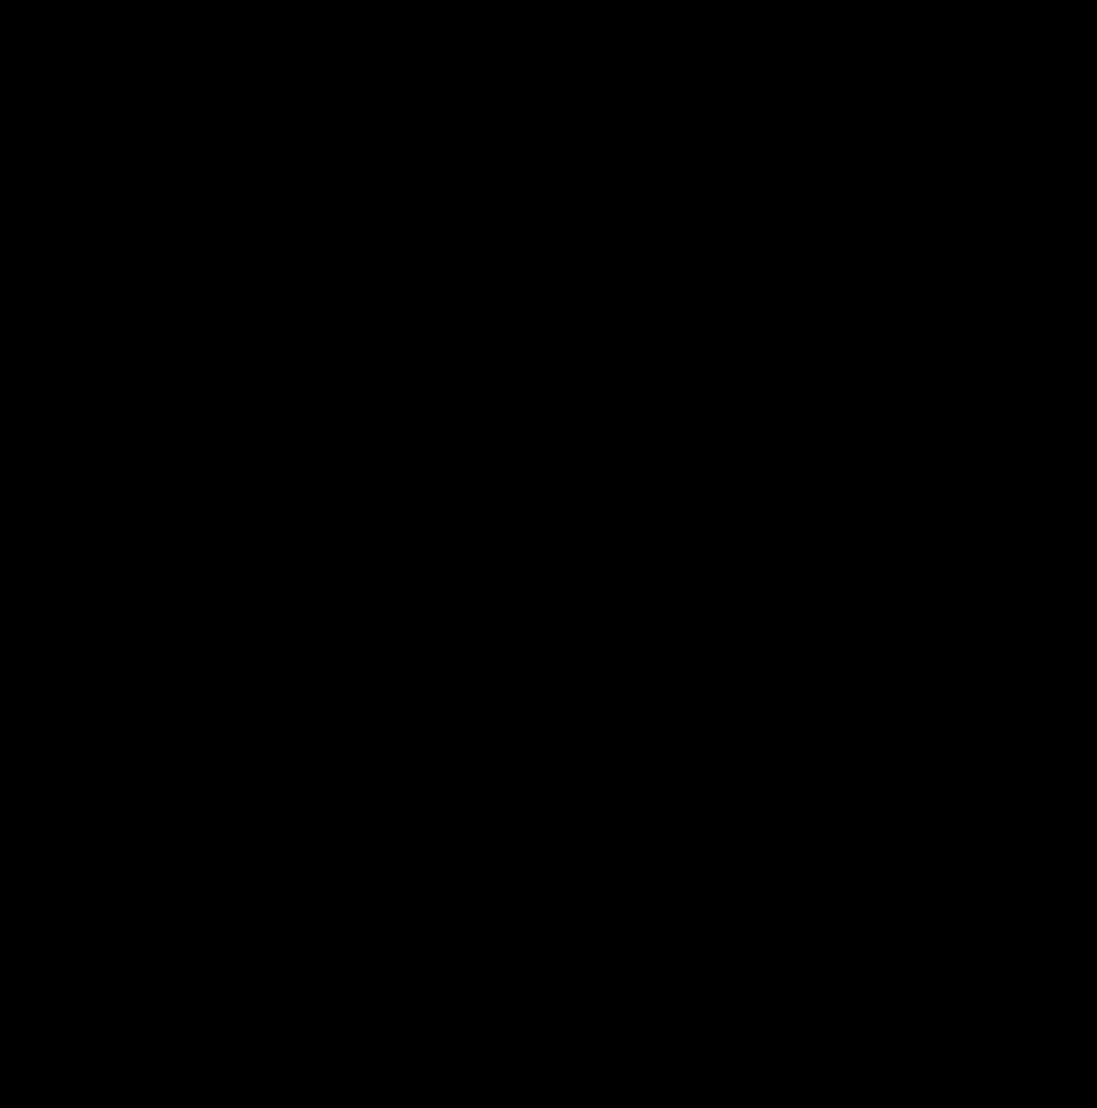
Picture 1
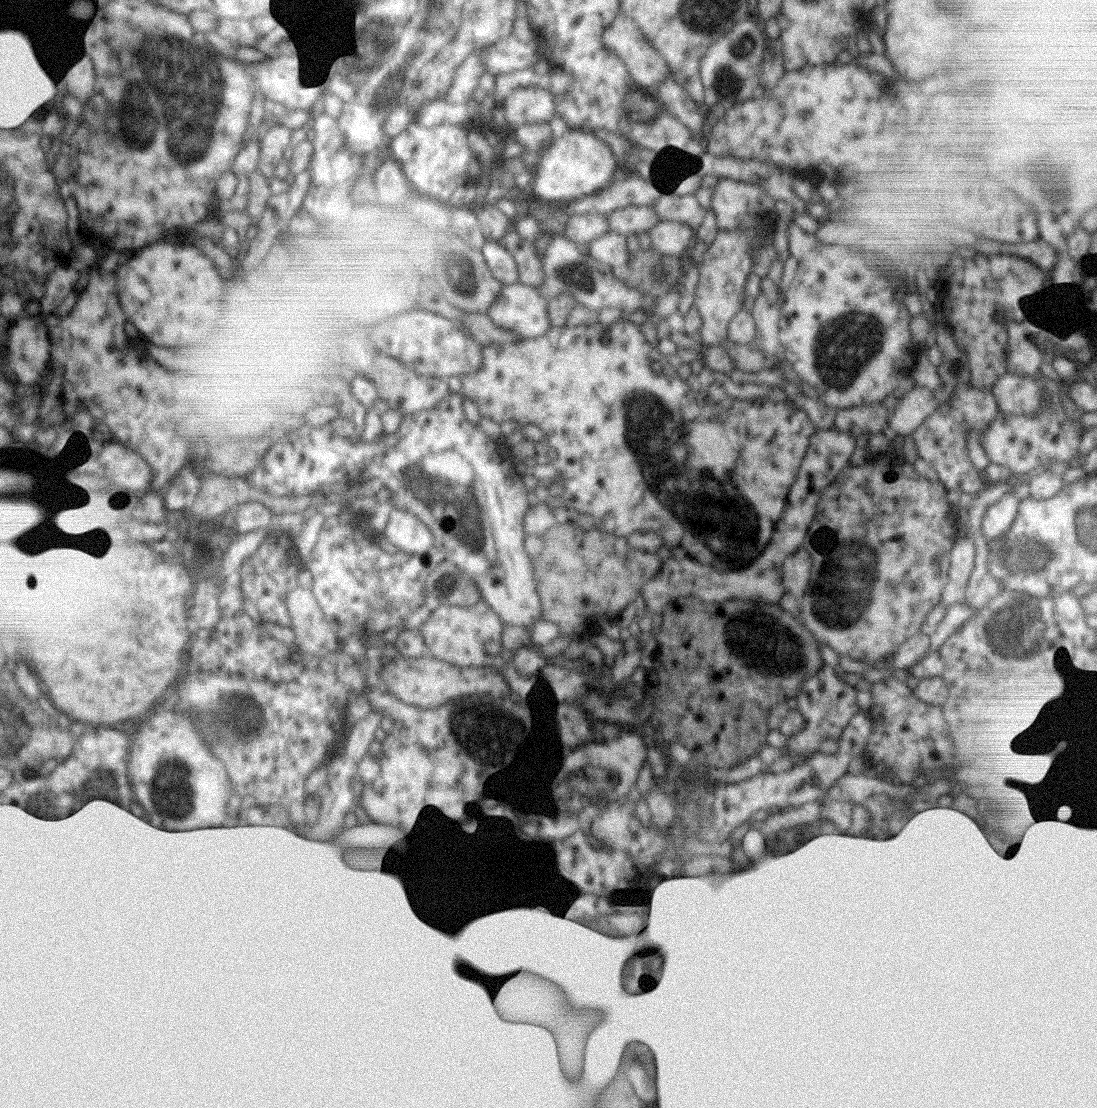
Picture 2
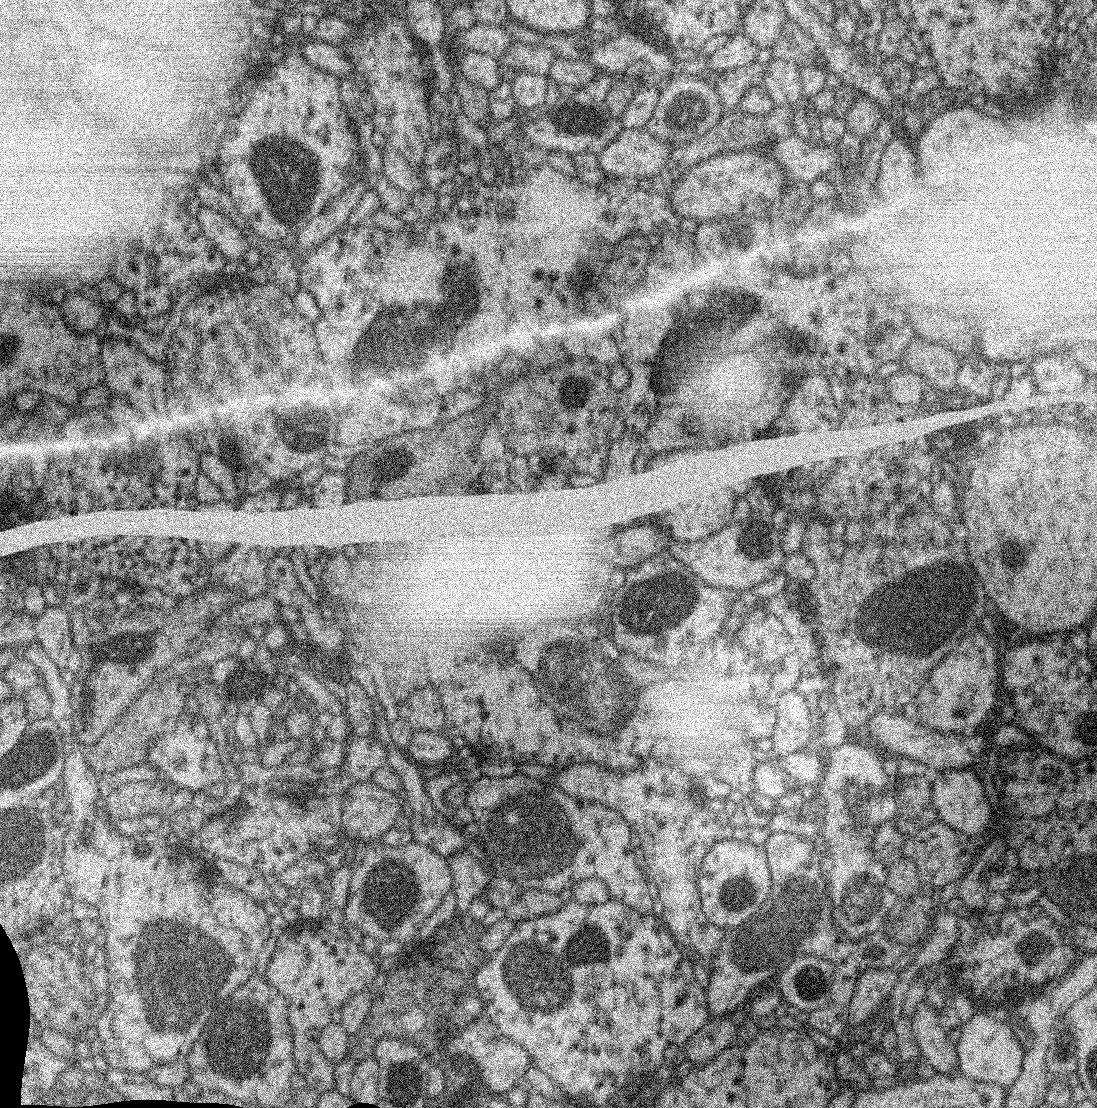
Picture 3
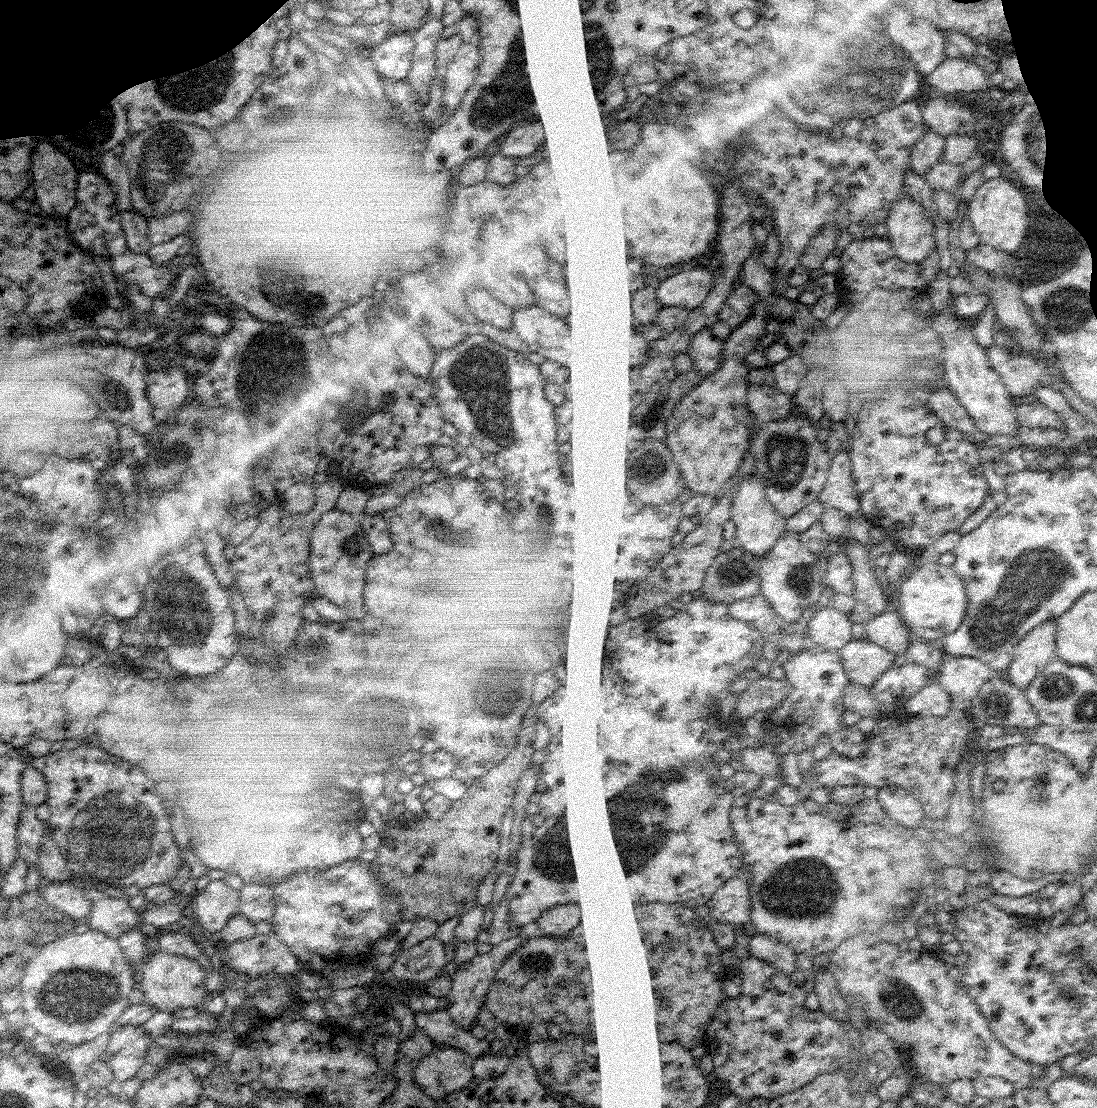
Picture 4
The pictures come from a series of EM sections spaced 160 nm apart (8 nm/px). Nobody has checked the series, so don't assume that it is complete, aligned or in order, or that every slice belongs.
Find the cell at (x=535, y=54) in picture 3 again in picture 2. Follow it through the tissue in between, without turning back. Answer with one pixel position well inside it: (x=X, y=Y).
(x=624, y=221)

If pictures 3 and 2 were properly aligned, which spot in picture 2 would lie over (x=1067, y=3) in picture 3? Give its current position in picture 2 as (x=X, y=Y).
(x=70, y=136)

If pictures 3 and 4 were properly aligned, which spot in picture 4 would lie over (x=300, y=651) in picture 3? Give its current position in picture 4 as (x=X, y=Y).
(x=354, y=1017)

